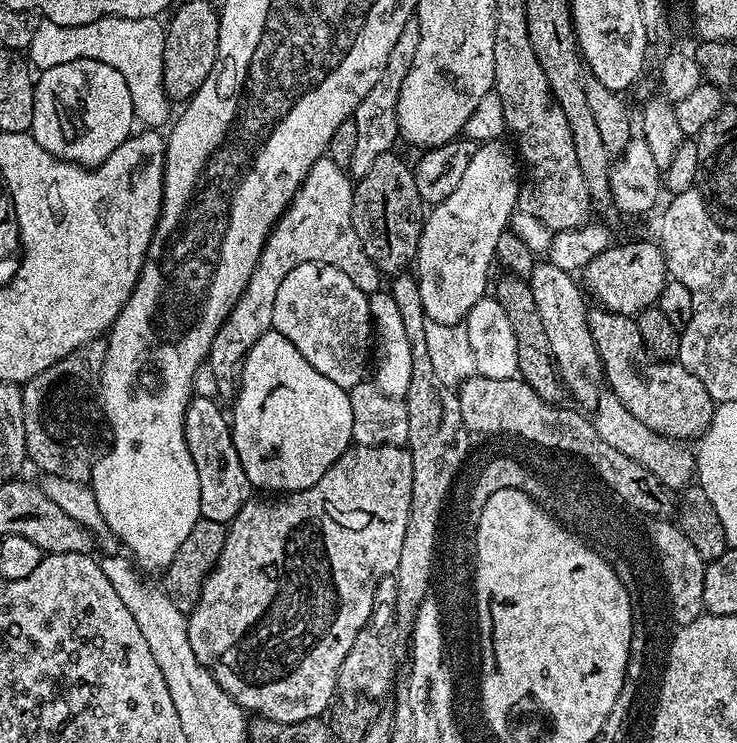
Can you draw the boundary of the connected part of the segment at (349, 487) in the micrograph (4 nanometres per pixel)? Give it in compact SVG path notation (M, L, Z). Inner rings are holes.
M383 444L382 446L350 446L310 486L301 492L289 492L279 498L264 498L256 500L250 498L242 506L242 510L227 525L224 533L222 554L218 558L215 568L204 579L200 597L193 612L187 613L188 637L190 646L198 658L198 662L207 666L215 676L218 686L238 702L238 706L245 713L255 714L257 717L272 719L274 722L294 724L306 719L323 717L329 711L328 703L332 695L337 695L336 679L338 670L342 666L342 658L350 654L350 646L354 646L354 638L358 638L358 630L366 626L374 606L374 590L382 578L393 575L398 566L398 554L402 554L402 538L406 538L406 522L410 514L410 498L412 497L412 453L407 447L399 444Z

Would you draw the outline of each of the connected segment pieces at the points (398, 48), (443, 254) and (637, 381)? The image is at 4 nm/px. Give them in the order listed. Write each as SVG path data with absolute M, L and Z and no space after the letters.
M409 22L402 30L398 42L394 42L394 50L390 50L390 58L386 62L386 70L382 70L382 78L374 82L370 94L366 94L366 98L362 98L362 102L356 107L354 119L358 126L358 143L350 169L353 177L364 176L366 170L370 170L370 165L374 163L374 158L378 158L378 154L393 151L397 147L396 140L401 139L398 126L398 94L410 70L410 62L414 62L414 50L418 50L419 37L419 26L414 22Z
M500 140L481 143L454 194L435 205L424 217L414 275L422 310L429 320L460 324L474 302L485 299L487 292L484 291L487 288L489 291L490 280L488 284L484 272L494 268L498 238L509 231L522 183L517 153L509 145L508 148Z
M596 306L589 311L588 325L606 380L608 376L607 387L616 395L618 402L622 402L622 406L638 418L638 422L650 426L650 430L658 434L681 442L692 442L704 435L716 413L717 403L706 392L706 386L690 374L690 370L678 362L654 362L631 316L614 314Z

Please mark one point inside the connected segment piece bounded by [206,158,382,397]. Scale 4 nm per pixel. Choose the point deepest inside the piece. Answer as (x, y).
(317, 227)

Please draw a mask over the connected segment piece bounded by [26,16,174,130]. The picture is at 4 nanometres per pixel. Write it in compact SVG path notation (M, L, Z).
M104 16L82 26L58 26L54 22L44 20L37 23L34 38L30 38L30 46L26 50L26 59L33 69L43 70L50 66L58 66L71 60L97 60L106 62L106 66L114 66L122 78L126 78L126 87L130 90L130 102L134 102L134 114L145 129L160 130L163 124L169 123L173 115L173 101L169 100L164 90L164 34L166 28L157 17L122 18L121 16Z

